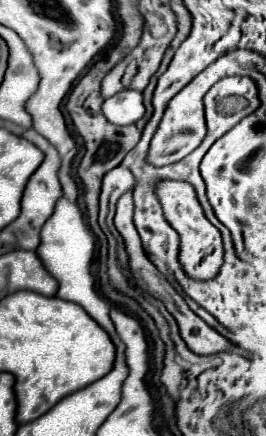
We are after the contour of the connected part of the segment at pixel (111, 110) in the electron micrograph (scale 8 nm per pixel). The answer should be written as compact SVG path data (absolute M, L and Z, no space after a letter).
M124 90L118 92L116 96L110 96L102 104L102 112L108 118L108 122L116 126L126 126L134 124L144 116L144 104L142 104L142 94L136 90Z

